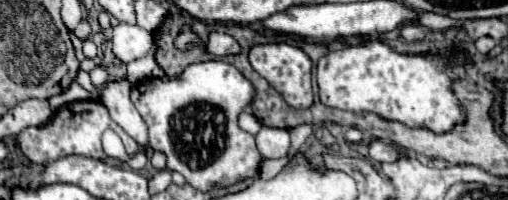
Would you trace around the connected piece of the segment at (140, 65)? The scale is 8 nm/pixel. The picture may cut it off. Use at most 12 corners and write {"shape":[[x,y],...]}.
{"shape":[[153,45],[145,57],[127,63],[127,81],[137,85],[151,79]]}

